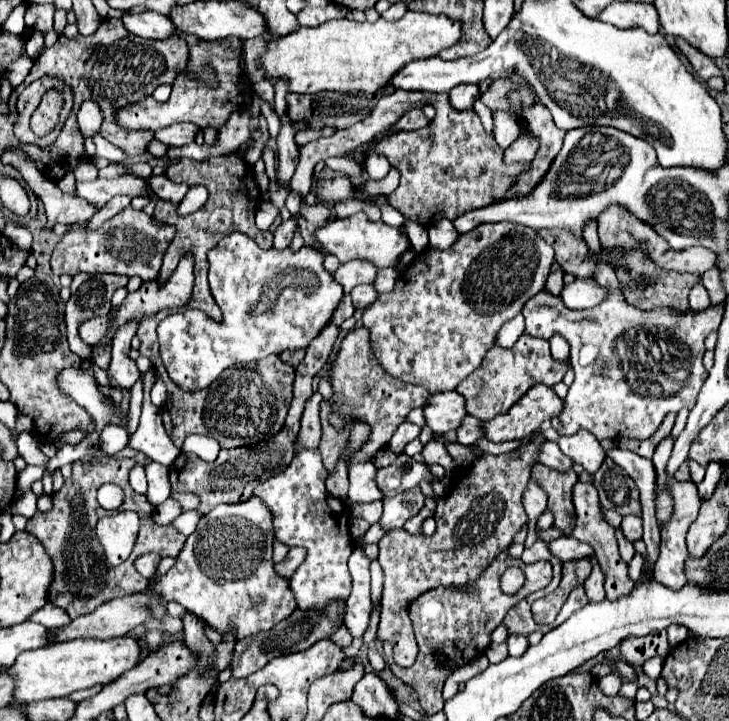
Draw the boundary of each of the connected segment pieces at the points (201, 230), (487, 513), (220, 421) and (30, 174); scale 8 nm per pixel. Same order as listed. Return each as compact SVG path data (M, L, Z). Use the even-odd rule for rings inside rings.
M227 155L227 157L217 157L217 159L209 159L205 163L195 163L193 167L189 167L189 171L181 171L179 177L171 177L171 181L175 183L185 183L185 185L203 185L209 191L209 199L203 205L201 211L189 213L189 215L179 215L177 213L177 205L171 205L169 201L159 199L155 203L155 213L153 217L161 223L171 223L177 227L177 235L173 239L173 243L169 245L165 257L163 257L163 267L157 275L157 281L167 281L167 277L171 277L171 273L175 271L175 265L179 263L179 259L187 253L191 253L195 257L195 285L193 285L193 295L191 301L185 305L187 309L198 309L205 311L211 319L221 319L221 311L211 295L208 284L209 263L207 260L207 251L213 249L217 245L217 241L233 231L245 233L251 239L257 241L259 247L269 249L273 243L271 233L263 233L255 227L255 211L259 207L259 199L261 193L255 185L255 175L253 169L249 169L249 163L235 157L235 155Z
M537 437L533 443L517 451L505 455L483 455L475 459L469 469L459 471L451 491L437 503L437 531L431 537L413 537L399 529L379 541L379 563L385 571L385 587L377 639L389 639L393 643L393 657L399 667L409 667L417 657L417 643L407 617L407 605L433 587L453 587L463 591L503 549L511 545L513 535L527 525L521 497L541 443L543 439Z
M165 309L151 315L151 317L145 317L137 329L137 337L141 339L139 353L151 359L161 381L167 385L169 399L167 399L163 413L169 413L171 425L167 427L167 433L169 433L171 441L175 443L175 447L181 449L185 437L191 433L213 437L219 441L219 445L223 449L247 447L247 445L255 445L259 441L267 441L267 439L275 437L275 433L279 433L285 425L289 403L293 399L295 369L283 362L278 355L273 354L262 360L261 369L257 369L257 371L251 369L251 371L239 373L235 377L233 377L233 371L221 373L219 379L213 381L205 391L183 393L181 389L177 389L171 383L165 367L161 365L157 331L155 331L159 321L172 313L172 309ZM253 373L255 373L255 377L253 377Z
M5 149L1 161L5 165L15 167L21 173L25 185L37 195L37 199L43 201L49 229L55 223L63 223L63 225L87 223L97 213L95 205L87 203L79 195L63 193L53 181L47 181L47 177L39 173L35 161L31 161L21 149Z

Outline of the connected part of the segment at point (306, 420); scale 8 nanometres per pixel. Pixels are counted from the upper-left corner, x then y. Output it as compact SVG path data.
M315 393L305 407L303 419L301 419L301 431L297 437L297 445L303 445L303 449L317 449L321 439L321 423L319 423L319 403L321 395Z

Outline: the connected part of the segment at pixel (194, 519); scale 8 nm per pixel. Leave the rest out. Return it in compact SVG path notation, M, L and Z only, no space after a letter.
M187 511L187 513L181 513L181 515L173 521L173 525L175 525L175 529L177 529L179 533L183 533L183 535L187 537L187 535L191 535L191 533L195 531L199 519L201 519L201 515L199 515L197 511Z

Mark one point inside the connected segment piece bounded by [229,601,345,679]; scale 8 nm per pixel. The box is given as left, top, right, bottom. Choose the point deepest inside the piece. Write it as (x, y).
(298, 632)

